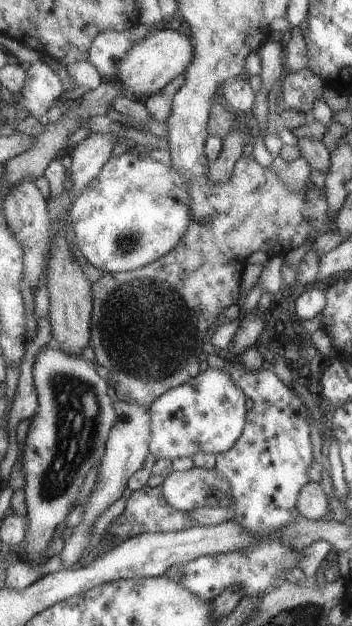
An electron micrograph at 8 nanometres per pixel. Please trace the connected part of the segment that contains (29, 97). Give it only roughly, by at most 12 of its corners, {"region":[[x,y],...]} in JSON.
{"region":[[38,61],[27,66],[25,113],[38,119],[65,91],[58,73]]}

